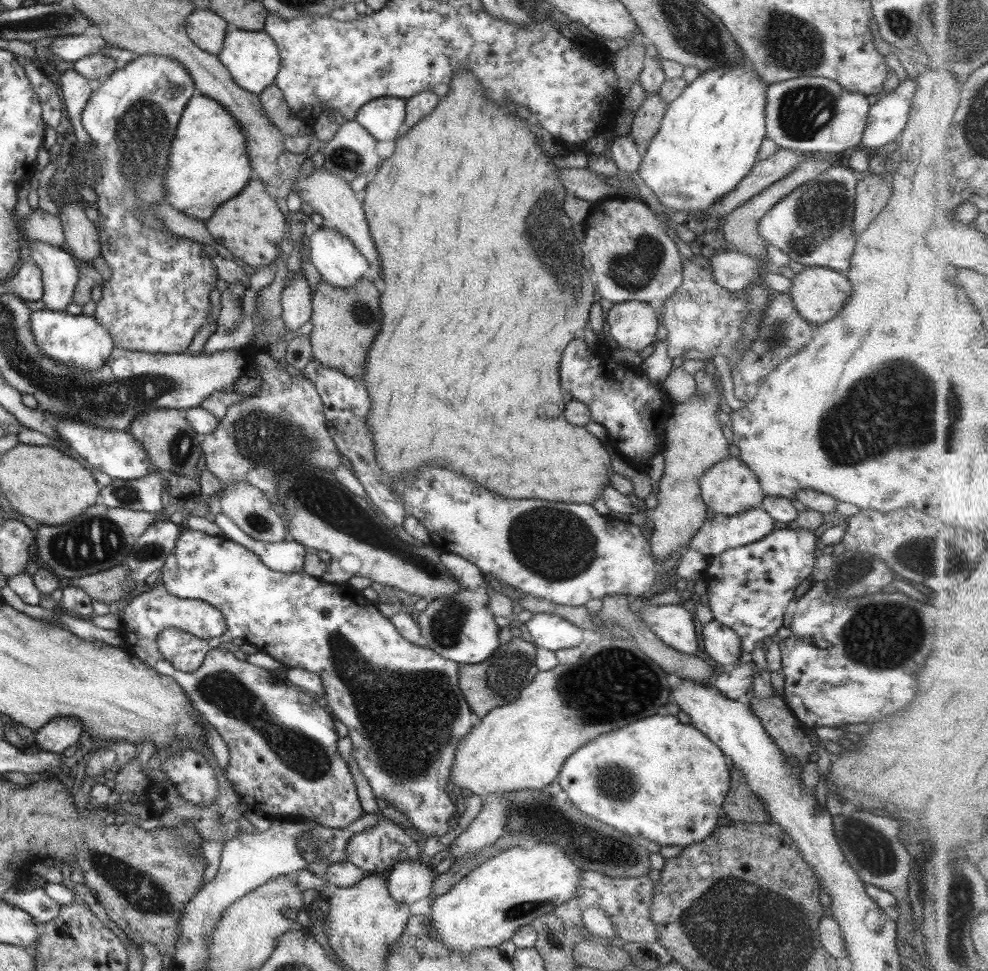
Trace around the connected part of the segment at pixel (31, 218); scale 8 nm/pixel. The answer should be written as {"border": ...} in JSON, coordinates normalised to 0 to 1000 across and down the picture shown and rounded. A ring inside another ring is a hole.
{"border":[[[39,213],[32,215],[26,222],[22,238],[29,249],[39,247],[52,253],[65,253],[64,238],[58,221],[44,217]]]}

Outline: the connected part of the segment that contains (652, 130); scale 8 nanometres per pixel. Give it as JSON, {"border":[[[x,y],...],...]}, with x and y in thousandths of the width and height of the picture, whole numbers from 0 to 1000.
{"border":[[[665,96],[655,97],[647,112],[641,116],[638,136],[635,139],[651,157],[665,138],[674,111],[675,106],[669,104]]]}

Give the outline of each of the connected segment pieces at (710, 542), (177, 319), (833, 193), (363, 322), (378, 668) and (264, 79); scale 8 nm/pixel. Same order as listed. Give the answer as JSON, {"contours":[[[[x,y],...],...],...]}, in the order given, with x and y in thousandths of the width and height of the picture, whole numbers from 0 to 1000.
{"contours":[[[[767,522],[754,525],[741,531],[724,530],[721,536],[714,536],[714,539],[705,545],[703,551],[699,553],[697,561],[693,563],[693,567],[701,565],[716,576],[726,574],[736,566],[752,563],[756,560],[771,556],[782,547],[782,538],[776,528]]],[[[144,57],[141,59],[136,58],[130,66],[127,66],[122,72],[116,72],[110,78],[107,79],[102,85],[100,85],[93,97],[90,98],[90,103],[86,107],[84,113],[82,113],[82,128],[84,134],[89,138],[89,145],[94,148],[94,154],[98,152],[98,159],[94,165],[94,198],[96,198],[96,210],[98,210],[98,220],[100,220],[100,233],[99,246],[100,246],[100,260],[102,266],[106,268],[112,284],[110,289],[103,294],[102,307],[97,311],[97,316],[94,321],[93,327],[102,334],[104,338],[109,342],[112,347],[113,353],[118,358],[124,360],[135,360],[141,363],[150,363],[153,365],[177,365],[187,364],[189,355],[193,352],[196,344],[202,339],[203,335],[207,333],[207,326],[213,318],[212,301],[218,297],[218,290],[220,290],[220,282],[218,275],[214,272],[214,266],[205,260],[203,251],[199,249],[193,249],[188,244],[176,242],[165,234],[164,236],[154,236],[146,233],[139,226],[135,216],[141,216],[143,220],[147,222],[156,222],[154,216],[151,216],[153,210],[159,208],[159,206],[165,206],[165,181],[167,181],[167,175],[169,175],[169,161],[171,161],[171,152],[173,152],[173,144],[175,144],[175,138],[177,138],[177,132],[181,127],[181,122],[188,111],[189,105],[194,101],[197,90],[195,90],[195,83],[191,81],[189,73],[179,65],[169,59],[157,58],[157,57]]],[[[842,172],[829,183],[819,185],[789,204],[765,231],[766,241],[774,250],[794,260],[803,270],[815,275],[833,275],[856,280],[865,253],[861,228],[864,217],[864,196],[868,180],[859,172]]],[[[366,287],[355,297],[337,297],[324,288],[314,314],[317,337],[312,349],[316,369],[345,386],[365,391],[370,365],[386,338],[385,301],[380,292]]],[[[185,543],[182,552],[178,555],[177,563],[171,573],[167,575],[165,583],[161,586],[162,592],[159,601],[163,601],[169,611],[182,617],[202,618],[217,624],[228,637],[228,651],[221,656],[213,658],[203,658],[193,653],[181,649],[163,650],[158,657],[160,671],[173,687],[181,692],[195,692],[203,686],[203,682],[207,676],[218,670],[218,666],[228,661],[233,661],[236,657],[243,657],[246,662],[254,663],[261,668],[262,673],[272,675],[276,680],[284,683],[288,688],[307,689],[311,692],[318,692],[328,706],[328,719],[331,722],[331,733],[337,740],[341,740],[352,750],[352,759],[356,764],[356,779],[362,787],[362,791],[370,801],[376,811],[377,818],[380,822],[386,823],[397,830],[402,836],[408,837],[412,844],[422,854],[420,858],[414,857],[420,862],[420,866],[429,866],[439,861],[445,862],[453,856],[452,846],[461,836],[457,817],[454,815],[453,795],[463,765],[477,752],[477,742],[475,742],[476,729],[474,724],[468,719],[466,709],[464,708],[464,688],[465,686],[456,680],[448,679],[444,674],[440,674],[432,665],[422,665],[412,661],[396,643],[394,636],[388,635],[382,628],[381,622],[371,619],[366,615],[363,609],[353,605],[350,600],[327,600],[321,594],[313,593],[311,590],[305,589],[280,589],[270,585],[262,579],[262,575],[252,568],[252,566],[229,556],[224,551],[211,552],[205,548],[198,548]]],[[[233,28],[219,60],[242,91],[259,98],[276,87],[282,73],[283,61],[280,49],[268,32],[250,32]]]]}

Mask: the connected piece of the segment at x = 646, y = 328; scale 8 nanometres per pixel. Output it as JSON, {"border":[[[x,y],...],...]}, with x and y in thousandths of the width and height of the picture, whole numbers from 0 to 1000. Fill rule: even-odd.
{"border":[[[634,309],[620,312],[613,331],[616,355],[646,364],[663,350],[666,330],[664,319],[656,311]]]}

